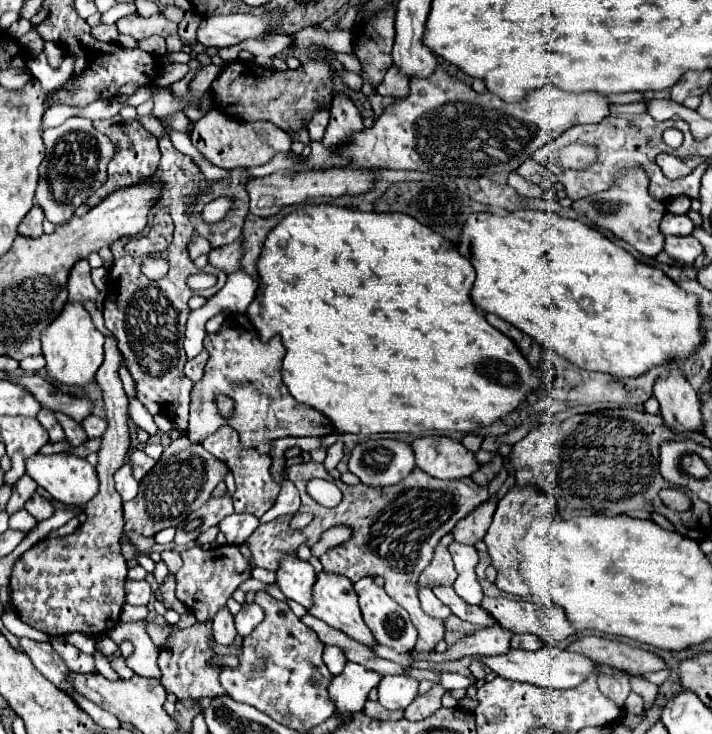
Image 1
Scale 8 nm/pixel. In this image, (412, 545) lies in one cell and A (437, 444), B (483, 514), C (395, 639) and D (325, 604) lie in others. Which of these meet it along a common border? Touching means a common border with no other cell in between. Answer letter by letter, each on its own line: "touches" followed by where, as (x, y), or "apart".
A: touches (440, 478)
B: touches (467, 514)
C: touches (411, 622)
D: touches (339, 574)

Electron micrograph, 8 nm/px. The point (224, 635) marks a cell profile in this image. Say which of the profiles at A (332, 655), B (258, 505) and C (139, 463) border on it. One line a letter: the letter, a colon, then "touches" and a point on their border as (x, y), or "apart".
A: apart
B: apart
C: apart

